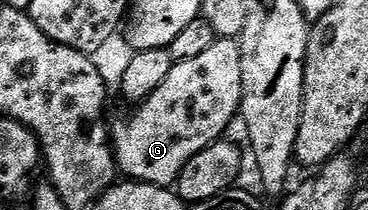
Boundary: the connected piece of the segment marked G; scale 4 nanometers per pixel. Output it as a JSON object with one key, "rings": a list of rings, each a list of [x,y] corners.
{"rings":[[[217,38],[206,53],[193,57],[190,61],[173,63],[166,81],[150,93],[150,97],[135,108],[136,111],[125,123],[112,123],[110,135],[114,140],[116,165],[124,171],[129,180],[171,188],[182,173],[186,161],[193,159],[202,149],[221,138],[220,135],[240,113],[242,101],[242,57],[240,45],[235,39]]]}

